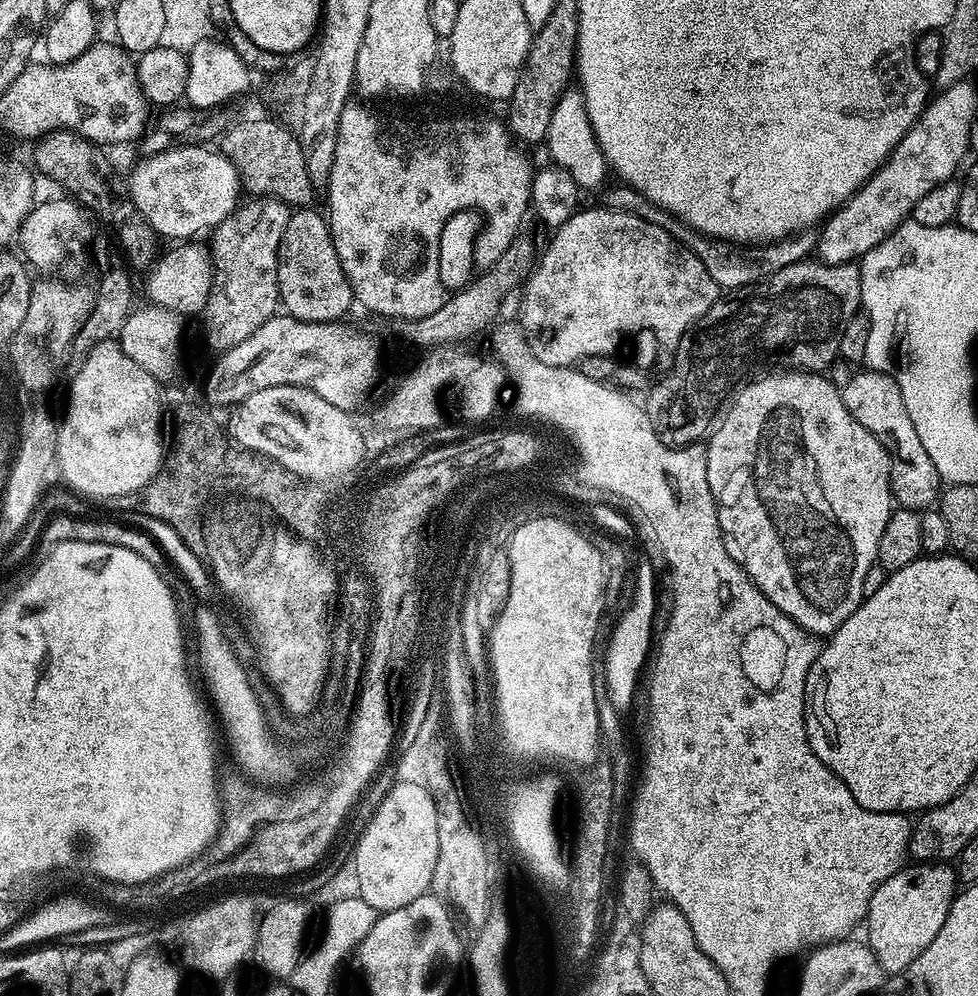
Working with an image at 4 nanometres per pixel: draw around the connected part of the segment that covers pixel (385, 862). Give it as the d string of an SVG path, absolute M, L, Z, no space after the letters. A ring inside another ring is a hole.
M411 782L394 783L392 789L380 800L376 813L368 820L360 841L356 844L356 888L358 896L374 908L378 914L393 912L402 906L410 906L418 897L431 889L434 866L438 861L438 825L435 800L422 785Z

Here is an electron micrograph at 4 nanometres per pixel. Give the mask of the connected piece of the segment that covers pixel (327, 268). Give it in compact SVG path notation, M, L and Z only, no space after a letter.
M300 206L289 215L286 230L282 234L282 242L276 259L276 284L280 288L280 304L287 315L304 322L330 324L339 321L354 304L352 287L342 270L342 262L338 258L338 250L334 250L332 230L327 219L315 212L315 207Z

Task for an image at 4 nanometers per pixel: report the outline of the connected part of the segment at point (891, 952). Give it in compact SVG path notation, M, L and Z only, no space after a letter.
M912 862L874 890L866 919L866 943L885 973L907 973L918 954L922 954L922 950L934 942L938 930L942 930L942 922L946 922L946 914L950 914L950 906L958 895L957 873L948 867L944 862Z

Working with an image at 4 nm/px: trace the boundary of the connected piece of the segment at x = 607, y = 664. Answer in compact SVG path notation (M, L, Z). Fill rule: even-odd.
M641 561L638 565L635 565L634 572L636 572L636 578L632 600L629 599L627 608L621 613L619 620L612 629L612 635L609 638L608 648L603 659L607 694L610 698L611 708L618 714L624 714L624 711L631 706L638 674L652 648L650 638L656 612L656 594L654 592L654 572L656 570L650 562Z

